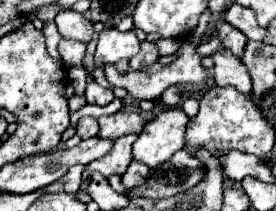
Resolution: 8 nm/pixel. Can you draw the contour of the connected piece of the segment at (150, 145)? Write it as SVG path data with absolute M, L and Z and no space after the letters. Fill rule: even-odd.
M171 107L161 111L157 117L153 117L143 131L139 133L137 141L133 143L133 159L143 161L147 167L157 167L165 161L171 159L171 155L175 151L181 151L185 145L185 125L187 125L189 117L185 115L185 111L181 107Z

